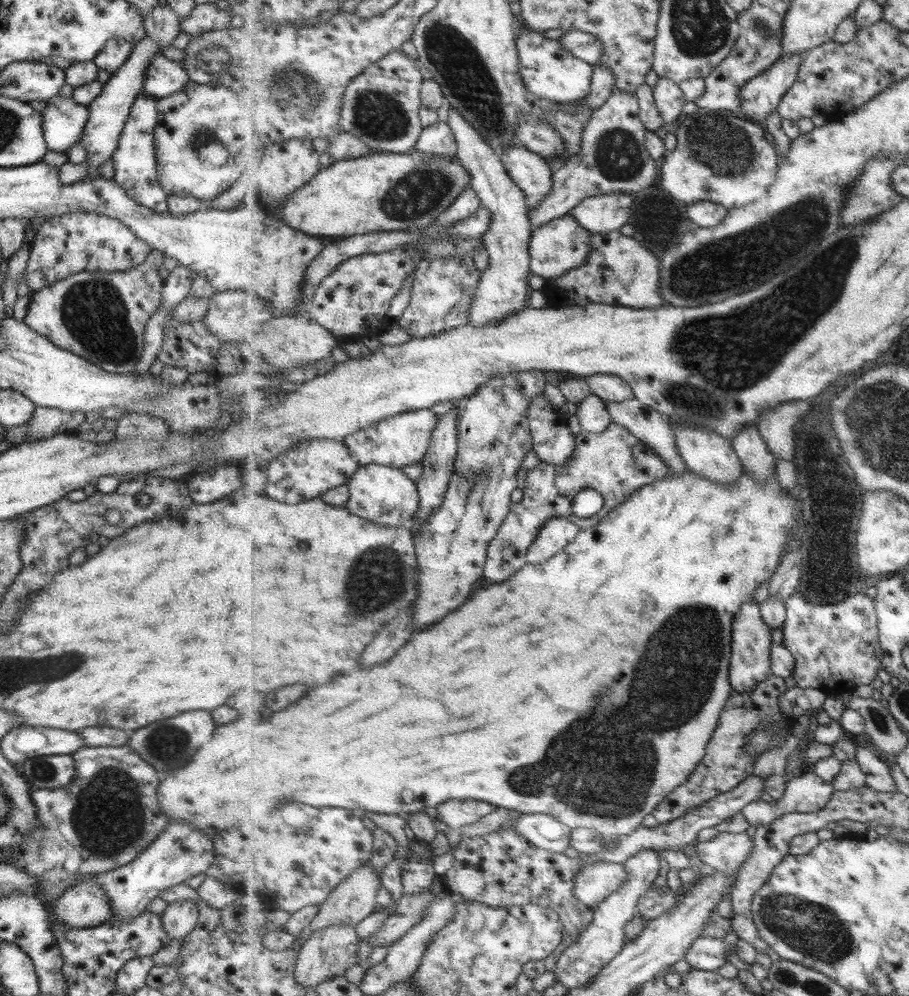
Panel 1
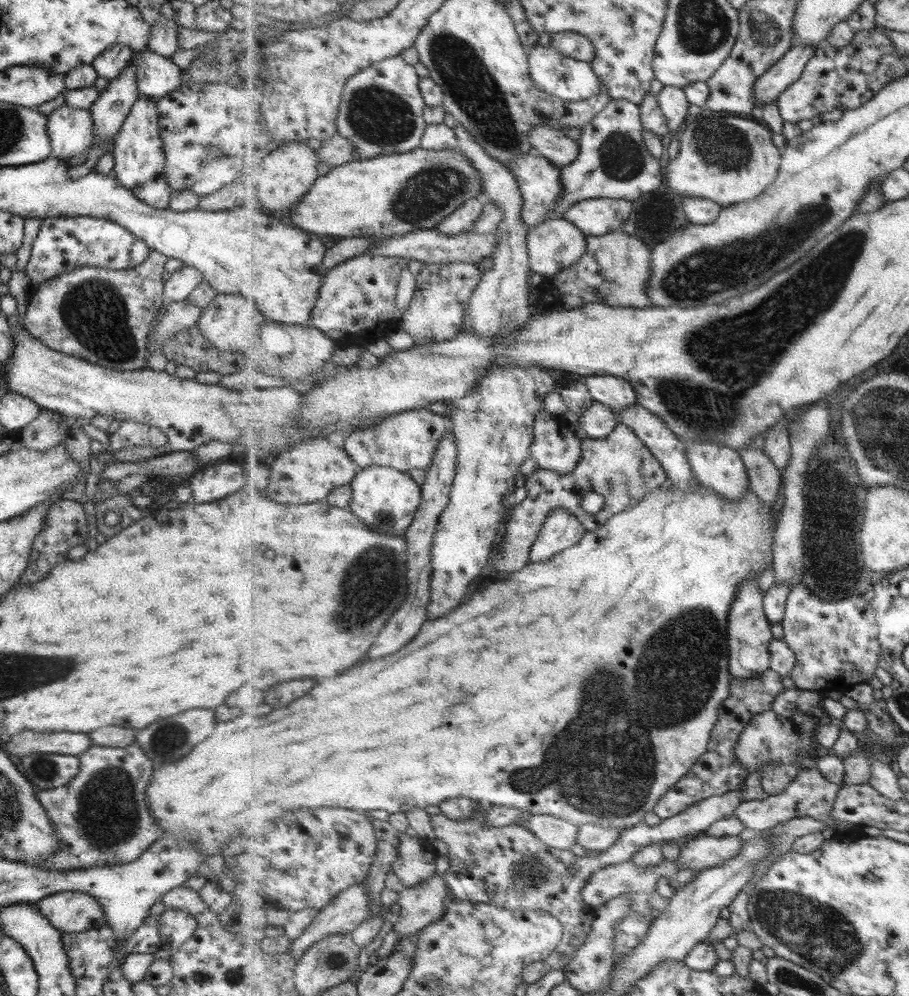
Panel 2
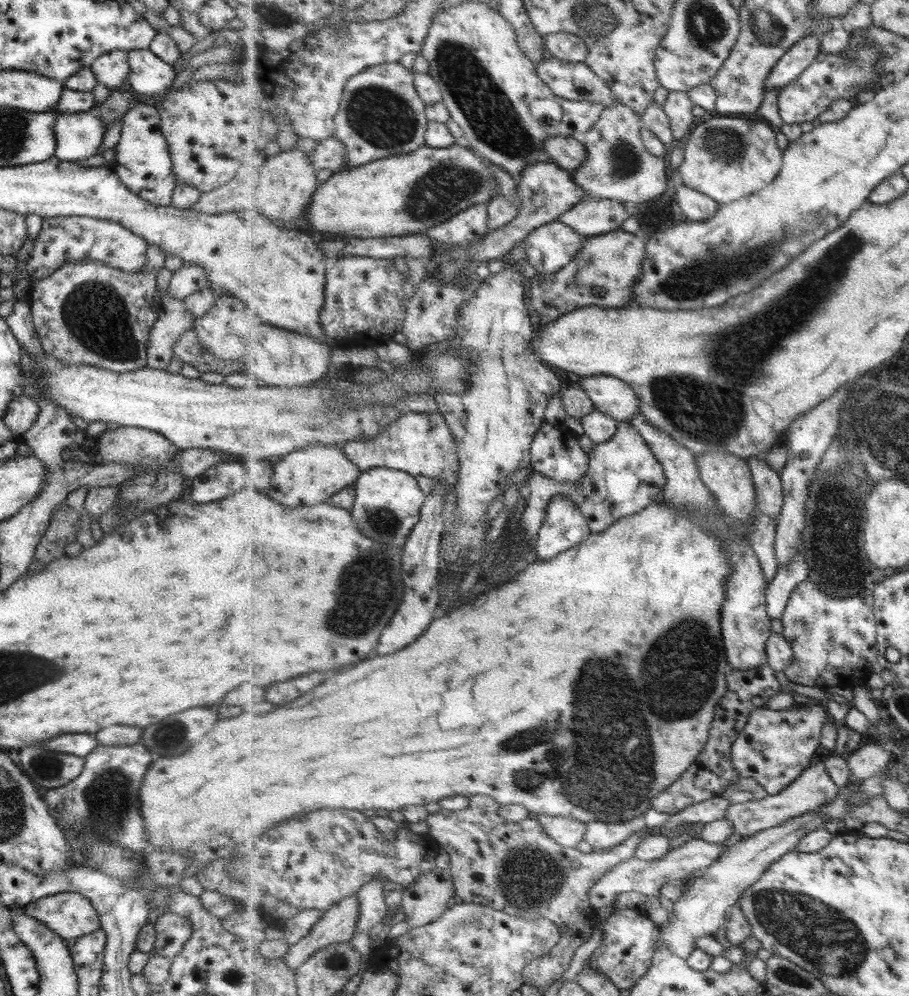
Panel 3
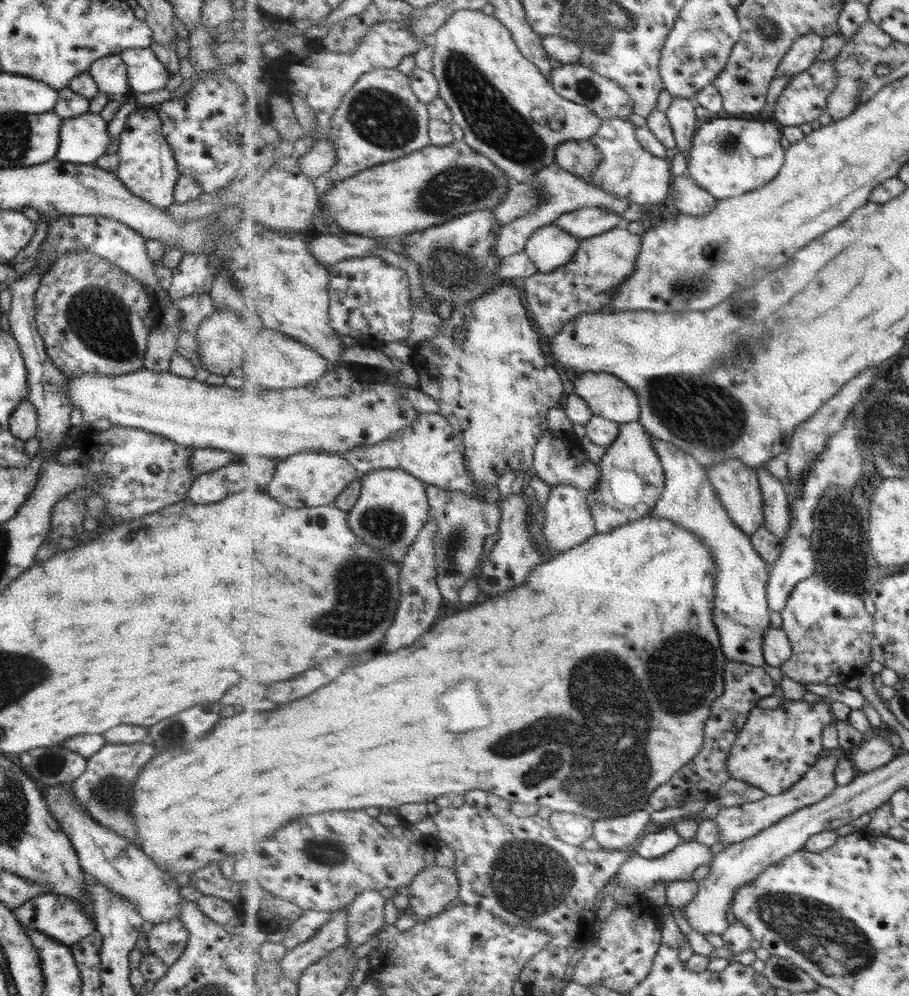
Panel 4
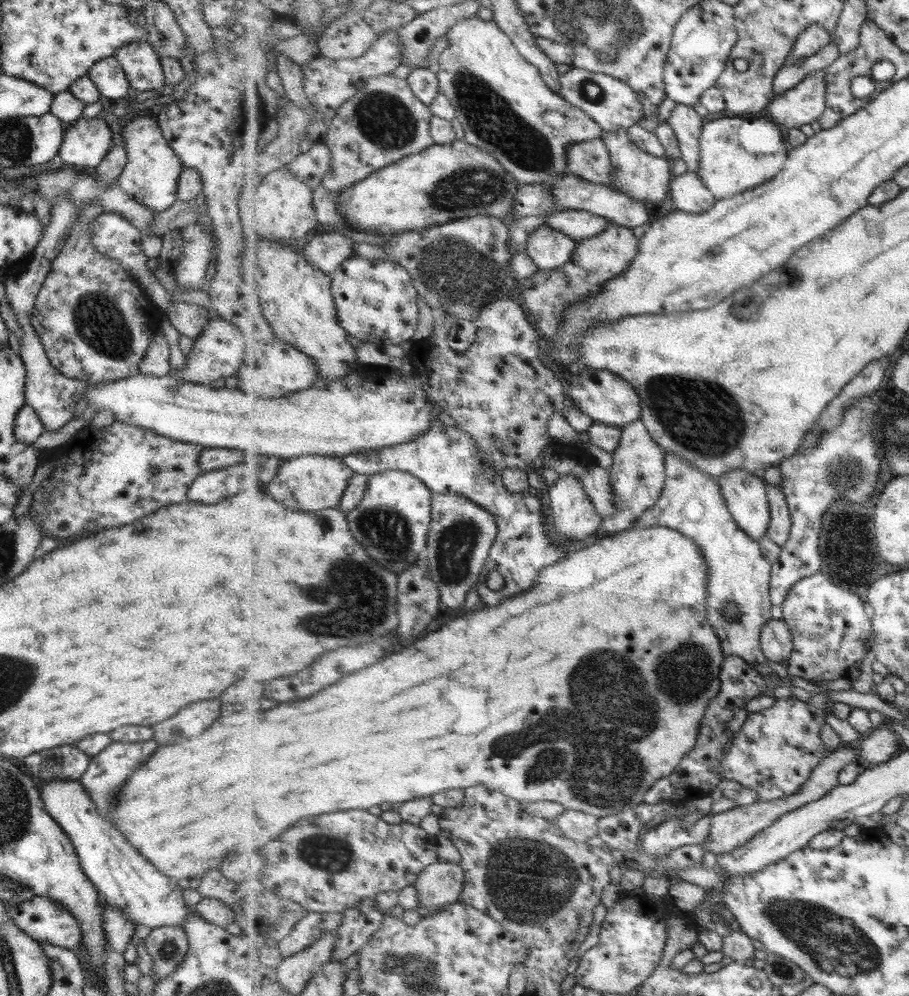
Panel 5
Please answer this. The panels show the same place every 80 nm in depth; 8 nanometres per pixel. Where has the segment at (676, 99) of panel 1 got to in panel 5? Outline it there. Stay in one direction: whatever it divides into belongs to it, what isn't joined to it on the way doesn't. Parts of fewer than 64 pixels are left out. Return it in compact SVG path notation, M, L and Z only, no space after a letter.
M679 103L676 104L667 121L676 132L682 152L681 159L686 163L687 170L699 172L701 168L700 136L705 120L693 110L693 107Z

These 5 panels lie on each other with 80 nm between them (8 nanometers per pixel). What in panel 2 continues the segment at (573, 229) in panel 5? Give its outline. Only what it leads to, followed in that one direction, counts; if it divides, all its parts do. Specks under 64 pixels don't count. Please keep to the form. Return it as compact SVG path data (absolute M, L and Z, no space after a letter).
M591 198L575 203L564 218L585 234L603 236L621 228L631 216L633 202L624 198Z

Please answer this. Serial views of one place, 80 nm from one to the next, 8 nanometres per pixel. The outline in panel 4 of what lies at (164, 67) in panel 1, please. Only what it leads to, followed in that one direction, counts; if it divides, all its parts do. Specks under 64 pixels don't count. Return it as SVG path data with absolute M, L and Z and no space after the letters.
M149 47L127 48L119 58L125 64L128 88L134 93L145 94L164 88L169 76Z

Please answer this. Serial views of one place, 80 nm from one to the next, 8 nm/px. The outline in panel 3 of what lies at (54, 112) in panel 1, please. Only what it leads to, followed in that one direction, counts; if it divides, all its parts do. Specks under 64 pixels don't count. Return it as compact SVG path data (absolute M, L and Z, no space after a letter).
M94 108L83 113L56 114L54 157L73 163L97 155L106 129L97 116Z

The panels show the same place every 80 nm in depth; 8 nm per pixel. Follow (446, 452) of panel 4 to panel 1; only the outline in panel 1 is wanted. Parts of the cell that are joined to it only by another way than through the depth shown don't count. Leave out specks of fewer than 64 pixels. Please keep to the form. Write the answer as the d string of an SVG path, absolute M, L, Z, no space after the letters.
M430 409L407 411L357 431L343 442L352 452L353 459L360 465L382 465L402 469L424 462L425 455L429 453L433 431L439 421L440 416Z

